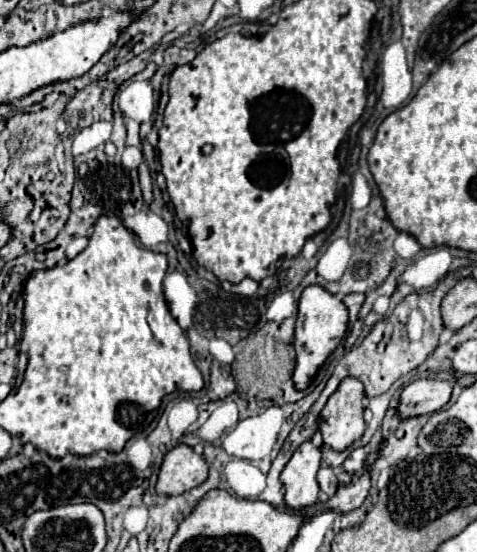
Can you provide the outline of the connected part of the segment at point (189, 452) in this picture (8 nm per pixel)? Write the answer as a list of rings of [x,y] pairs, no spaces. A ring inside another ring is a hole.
[[[177,444],[163,458],[155,490],[163,496],[183,494],[207,478],[207,462],[185,444]]]

